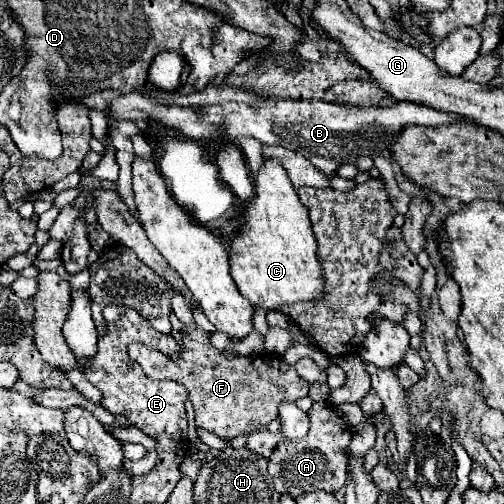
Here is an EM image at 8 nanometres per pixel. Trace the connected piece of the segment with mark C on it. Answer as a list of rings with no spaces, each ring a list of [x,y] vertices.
[[[266,160],[262,164],[258,182],[256,182],[256,198],[250,200],[244,208],[244,222],[238,228],[240,234],[236,234],[230,240],[230,274],[240,290],[240,294],[252,304],[260,306],[266,312],[276,312],[280,306],[296,304],[304,300],[320,300],[324,298],[324,270],[318,258],[316,238],[308,220],[306,208],[300,204],[300,198],[286,174],[286,170],[274,162]]]

